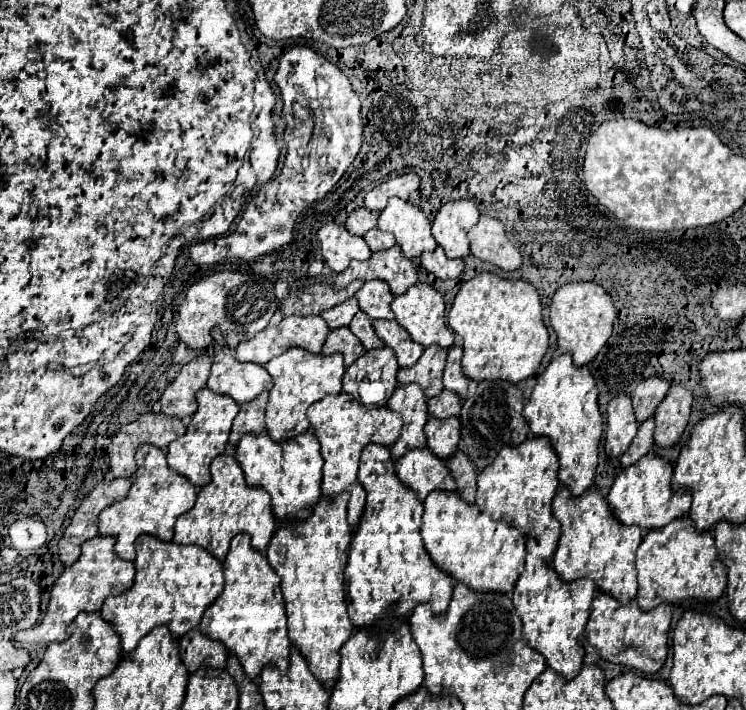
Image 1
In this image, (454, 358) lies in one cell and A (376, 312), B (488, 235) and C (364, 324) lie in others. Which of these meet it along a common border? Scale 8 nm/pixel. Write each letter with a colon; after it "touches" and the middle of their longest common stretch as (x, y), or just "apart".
A: apart
B: apart
C: apart

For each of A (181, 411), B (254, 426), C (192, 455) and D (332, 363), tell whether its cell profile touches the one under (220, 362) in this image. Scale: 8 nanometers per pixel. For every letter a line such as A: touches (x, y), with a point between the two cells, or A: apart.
A: touches (209, 372)
B: touches (254, 398)
C: touches (222, 395)
D: touches (270, 376)

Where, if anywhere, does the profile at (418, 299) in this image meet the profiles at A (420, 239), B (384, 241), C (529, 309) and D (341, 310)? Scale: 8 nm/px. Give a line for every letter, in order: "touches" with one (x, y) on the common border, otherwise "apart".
A: apart
B: apart
C: touches (449, 326)
D: apart

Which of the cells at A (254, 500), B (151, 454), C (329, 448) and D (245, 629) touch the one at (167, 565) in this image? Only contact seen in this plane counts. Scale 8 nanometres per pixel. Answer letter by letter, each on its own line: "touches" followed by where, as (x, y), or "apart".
A: touches (199, 546)
B: touches (149, 535)
C: apart
D: touches (217, 596)

